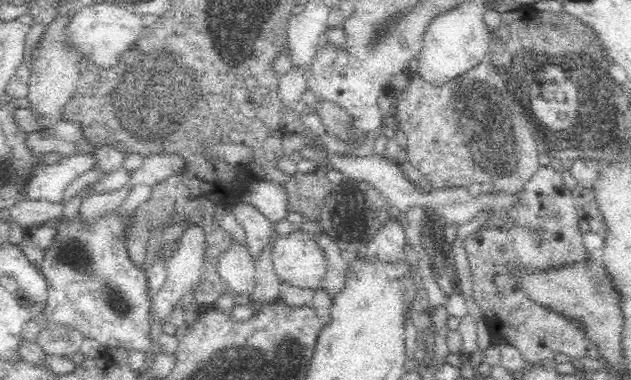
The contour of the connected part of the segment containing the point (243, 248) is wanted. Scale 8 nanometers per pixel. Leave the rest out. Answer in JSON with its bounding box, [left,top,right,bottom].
[216,240,255,296]

